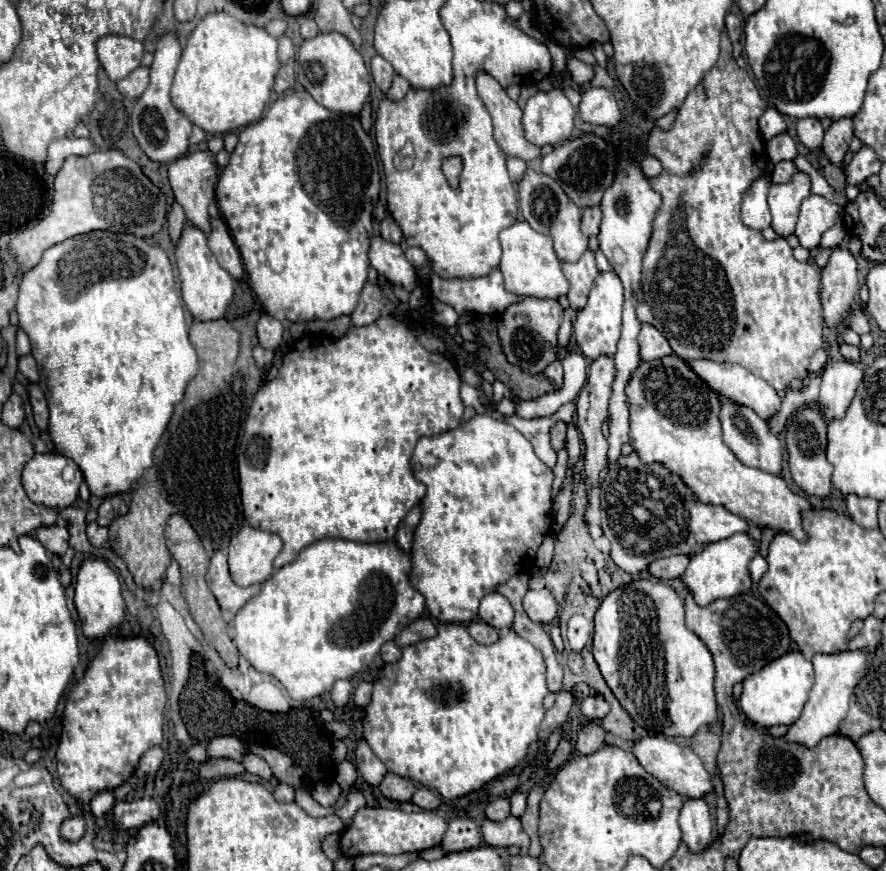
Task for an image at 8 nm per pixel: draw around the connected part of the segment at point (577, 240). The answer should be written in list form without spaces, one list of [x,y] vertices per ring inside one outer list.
[[[528,168],[524,178],[518,182],[518,194],[520,194],[520,208],[524,214],[524,220],[534,230],[552,236],[556,256],[562,262],[576,262],[588,248],[588,240],[580,232],[582,210],[576,204],[572,204],[572,200],[566,196],[560,184],[556,184],[556,180],[552,180],[550,176],[544,176],[538,170]]]

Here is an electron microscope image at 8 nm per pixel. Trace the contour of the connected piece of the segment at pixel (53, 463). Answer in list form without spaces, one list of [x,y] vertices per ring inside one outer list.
[[[54,452],[36,454],[22,472],[22,486],[28,492],[28,498],[36,504],[44,504],[52,508],[66,508],[74,504],[82,482],[83,474],[76,463],[72,462],[68,456],[54,454]]]

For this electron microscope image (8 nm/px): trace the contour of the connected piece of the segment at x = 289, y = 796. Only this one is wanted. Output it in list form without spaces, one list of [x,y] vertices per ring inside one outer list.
[[[280,782],[280,784],[274,788],[274,796],[276,796],[276,800],[280,800],[280,802],[292,802],[292,800],[294,800],[294,788],[288,786],[288,784],[284,784],[284,782]]]

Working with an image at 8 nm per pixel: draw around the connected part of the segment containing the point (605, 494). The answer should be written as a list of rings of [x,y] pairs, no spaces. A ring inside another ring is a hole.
[[[636,452],[620,456],[616,464],[610,464],[600,488],[602,530],[612,544],[612,560],[628,574],[638,574],[658,558],[672,554],[694,556],[708,544],[738,532],[748,532],[744,518],[724,506],[702,504],[680,476],[664,464],[644,464]]]

